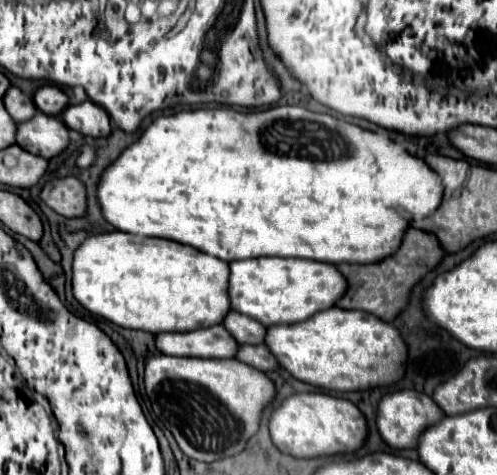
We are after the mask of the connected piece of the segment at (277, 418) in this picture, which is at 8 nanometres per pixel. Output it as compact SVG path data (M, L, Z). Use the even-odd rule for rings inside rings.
M295 393L271 411L269 435L273 445L287 455L321 457L359 449L367 435L367 425L361 411L347 399L325 393Z

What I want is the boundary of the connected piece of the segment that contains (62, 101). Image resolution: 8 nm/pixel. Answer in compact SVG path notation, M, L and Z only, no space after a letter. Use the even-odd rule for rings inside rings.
M43 85L43 87L35 89L33 101L35 101L37 109L47 115L59 115L59 111L65 109L69 103L67 95L55 85Z

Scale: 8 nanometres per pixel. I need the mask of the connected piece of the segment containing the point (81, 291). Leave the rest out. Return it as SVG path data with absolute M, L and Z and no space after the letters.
M121 231L91 235L75 249L71 269L73 297L87 311L105 317L125 329L141 329L149 333L193 331L197 327L211 327L213 323L221 323L221 315L229 311L229 303L225 303L225 275L229 275L229 265L177 241L139 237Z

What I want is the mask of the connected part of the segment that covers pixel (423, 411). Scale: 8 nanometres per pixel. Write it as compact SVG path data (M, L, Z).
M403 389L403 391L395 391L395 393L385 393L379 403L377 403L377 411L375 411L375 423L377 423L377 431L381 435L381 439L393 447L393 449L411 449L413 443L417 441L417 435L429 425L435 423L437 419L441 419L443 413L437 411L437 405L433 405L433 399L429 399L429 395L413 391L413 389Z

